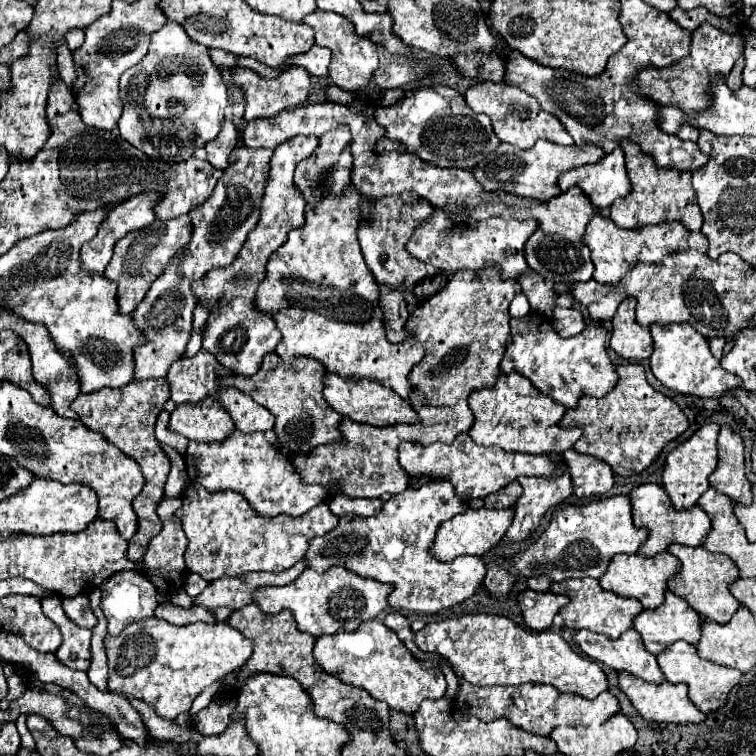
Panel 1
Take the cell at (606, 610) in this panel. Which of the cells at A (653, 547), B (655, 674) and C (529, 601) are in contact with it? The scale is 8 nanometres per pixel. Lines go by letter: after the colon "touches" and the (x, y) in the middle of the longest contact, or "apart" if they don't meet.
A: apart
B: touches (604, 634)
C: touches (562, 594)

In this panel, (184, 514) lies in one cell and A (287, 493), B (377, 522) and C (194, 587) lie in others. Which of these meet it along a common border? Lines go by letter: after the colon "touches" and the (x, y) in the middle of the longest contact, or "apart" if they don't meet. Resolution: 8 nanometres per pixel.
A: touches (256, 510)
B: touches (321, 536)
C: touches (199, 574)

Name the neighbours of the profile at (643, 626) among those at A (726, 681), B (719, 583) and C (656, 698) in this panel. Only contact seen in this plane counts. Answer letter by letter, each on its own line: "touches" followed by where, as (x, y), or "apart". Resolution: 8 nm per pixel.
A: touches (674, 642)
B: touches (686, 602)
C: apart

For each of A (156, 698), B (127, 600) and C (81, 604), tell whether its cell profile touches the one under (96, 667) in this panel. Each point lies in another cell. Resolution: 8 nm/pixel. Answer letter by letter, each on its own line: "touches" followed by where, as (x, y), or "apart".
A: touches (106, 662)
B: touches (102, 610)
C: touches (92, 611)

